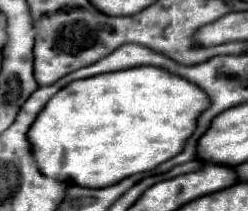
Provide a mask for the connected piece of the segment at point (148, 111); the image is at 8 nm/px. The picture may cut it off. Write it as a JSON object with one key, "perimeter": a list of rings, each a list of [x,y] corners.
{"perimeter":[[[136,66],[70,82],[50,98],[28,138],[46,176],[104,188],[180,154],[208,102],[208,94],[186,78],[158,66]]]}

